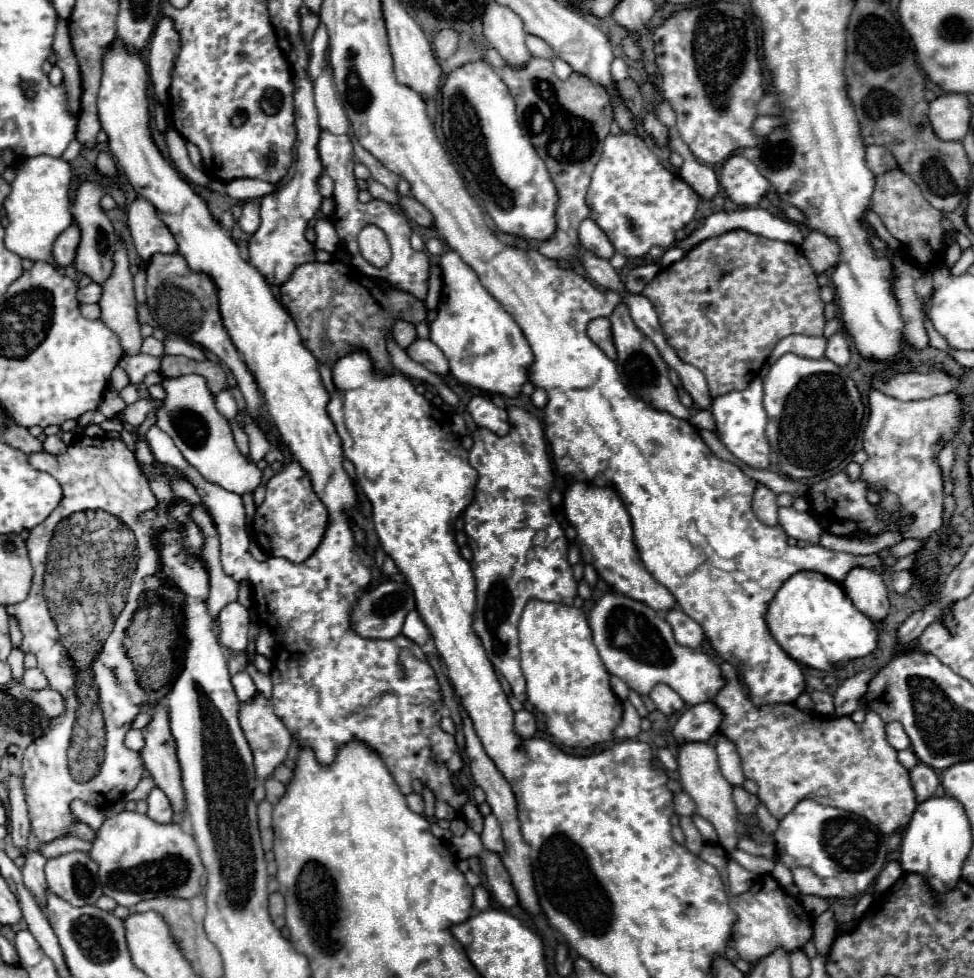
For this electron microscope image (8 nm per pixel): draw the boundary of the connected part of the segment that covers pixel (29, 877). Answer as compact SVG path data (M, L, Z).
M29 851L25 855L25 865L23 865L23 879L25 887L45 905L45 891L47 891L47 881L45 881L45 857L37 851Z

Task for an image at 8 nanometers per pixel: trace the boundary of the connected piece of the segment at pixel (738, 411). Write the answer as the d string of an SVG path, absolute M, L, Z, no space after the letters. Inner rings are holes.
M755 377L747 389L743 391L731 391L723 397L713 399L713 417L717 423L717 433L723 445L743 463L755 467L755 469L767 469L769 467L769 441L765 437L767 427L767 413L763 409L763 383L761 377Z

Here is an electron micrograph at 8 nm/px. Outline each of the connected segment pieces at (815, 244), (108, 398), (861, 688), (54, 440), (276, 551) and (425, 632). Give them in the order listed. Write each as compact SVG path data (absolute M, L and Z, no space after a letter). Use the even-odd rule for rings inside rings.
M811 231L803 245L801 245L805 257L809 259L809 265L815 269L815 273L823 273L829 267L835 267L839 263L839 247L833 239L829 239L823 233Z
M111 387L111 389L104 394L103 401L101 401L101 405L99 405L99 411L101 411L107 419L111 419L113 415L121 413L125 407L127 407L125 401L123 401L123 399L119 397L119 393Z
M877 667L861 671L847 679L837 691L835 691L835 715L845 717L859 709L859 697L867 693L867 681L871 681L871 673L875 673Z
M59 435L47 437L45 443L43 443L43 447L45 447L47 453L65 453L65 451L67 451L67 445L63 443L63 439L61 439Z
M291 461L281 473L275 473L267 483L265 501L253 517L253 535L263 553L285 557L293 563L303 563L321 543L327 527L327 509L313 493L311 481L297 461Z
M411 611L405 619L405 625L403 625L403 631L401 631L405 637L409 637L411 641L415 641L417 645L425 645L429 641L429 629L425 627L425 623L421 621L419 613L417 611Z

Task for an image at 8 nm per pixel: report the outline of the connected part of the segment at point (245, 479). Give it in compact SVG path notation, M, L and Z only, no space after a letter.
M183 375L177 379L165 377L163 387L167 391L165 407L157 409L157 427L163 429L183 453L183 457L211 483L221 485L227 491L243 495L255 491L261 483L261 471L247 463L239 453L229 421L215 409L215 399L209 393L201 375Z

